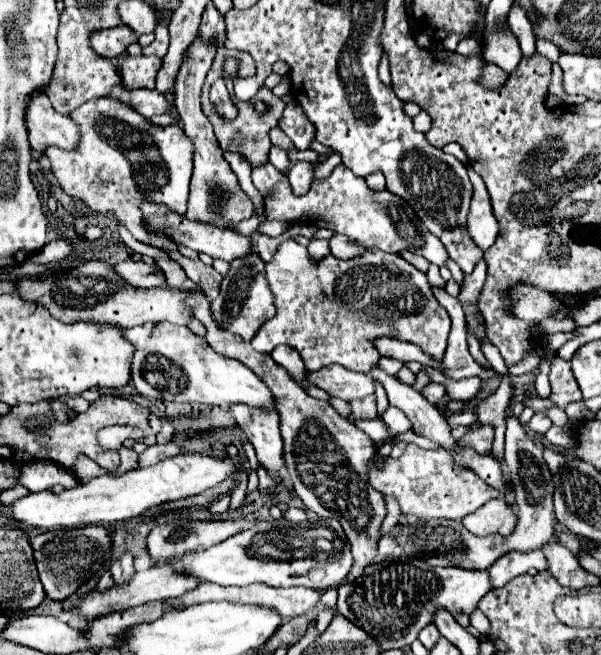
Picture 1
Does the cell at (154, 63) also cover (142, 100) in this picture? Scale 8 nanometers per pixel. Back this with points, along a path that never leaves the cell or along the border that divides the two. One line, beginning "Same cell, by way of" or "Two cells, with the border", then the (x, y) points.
Two cells, with the border (123, 86), (124, 89), (127, 89), (127, 92), (137, 91), (140, 89), (155, 90)

